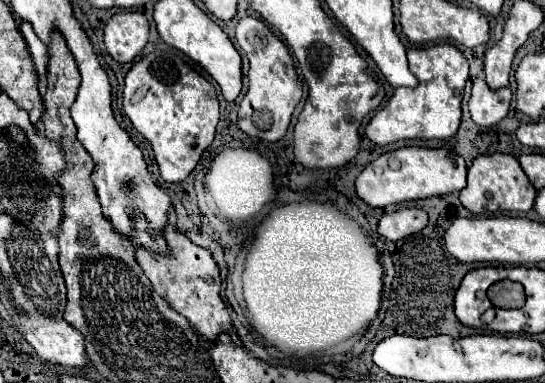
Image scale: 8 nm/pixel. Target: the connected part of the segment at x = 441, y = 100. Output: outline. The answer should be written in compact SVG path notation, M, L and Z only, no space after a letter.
M435 44L429 48L407 50L409 68L417 76L419 84L415 88L397 88L385 108L381 108L367 124L365 136L377 144L385 146L397 140L449 140L457 134L461 120L461 100L463 90L469 80L469 64L459 48L453 44Z

